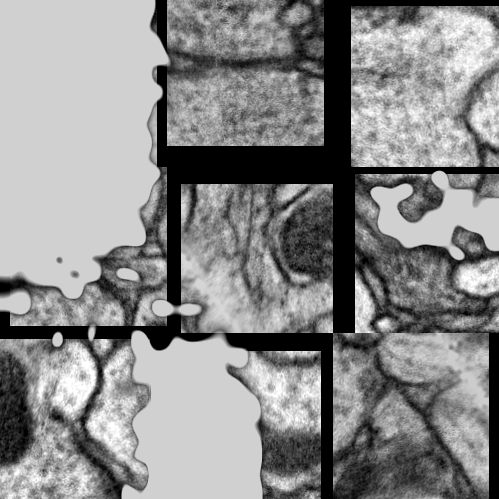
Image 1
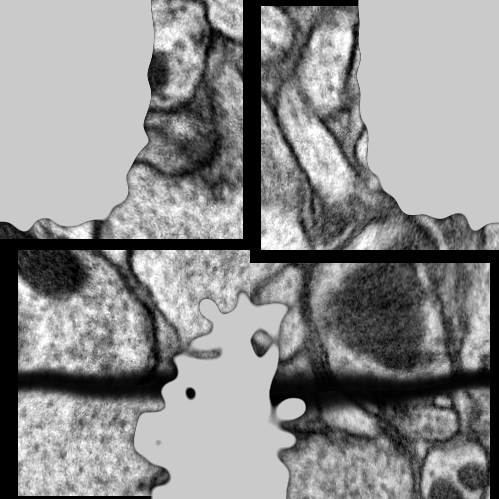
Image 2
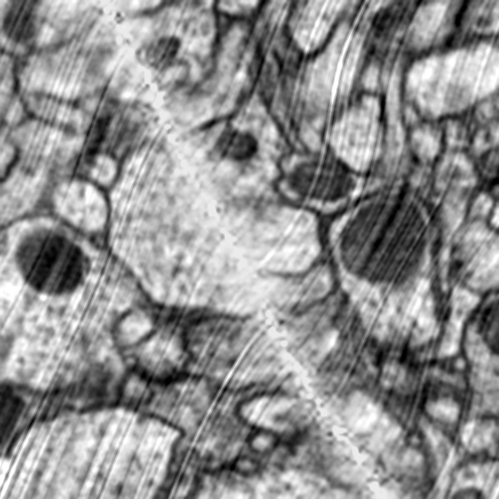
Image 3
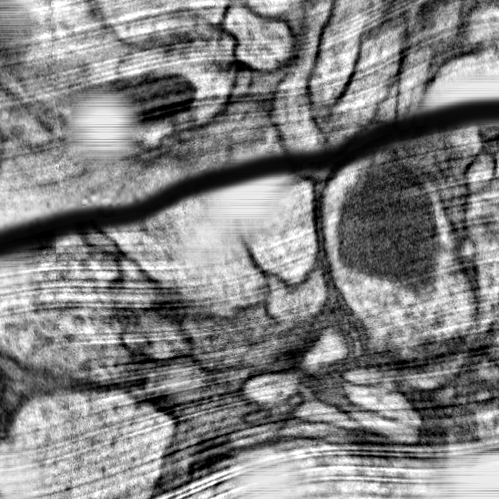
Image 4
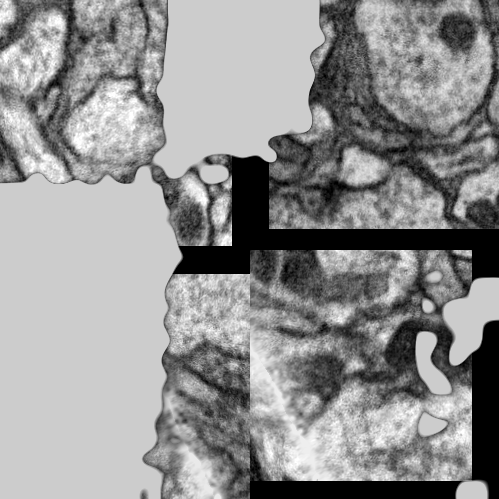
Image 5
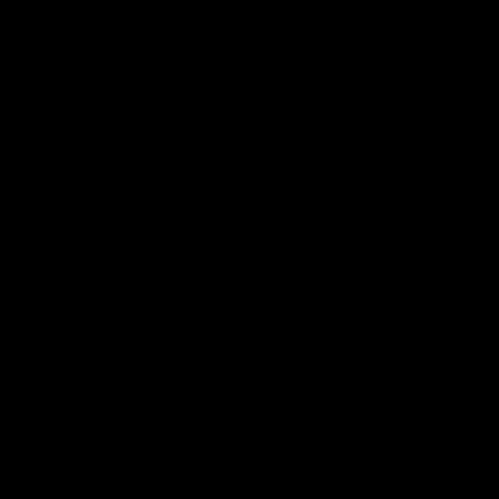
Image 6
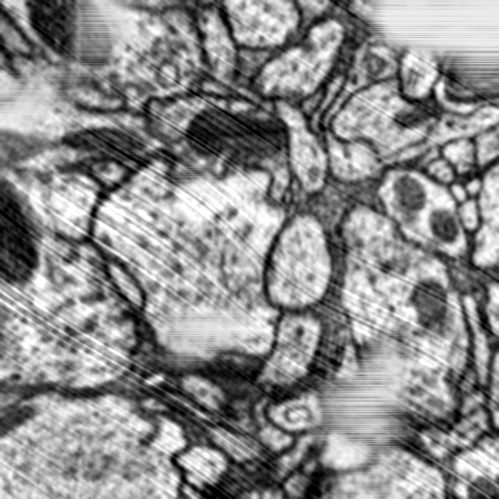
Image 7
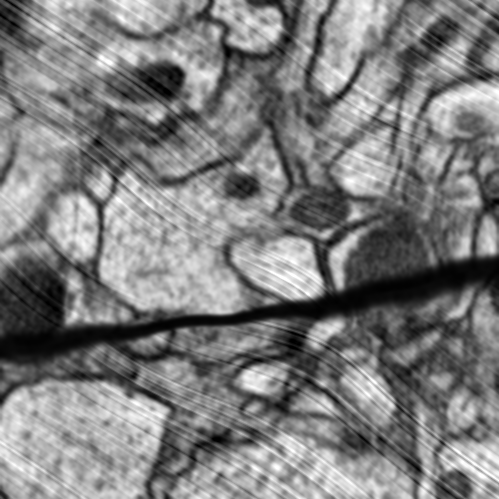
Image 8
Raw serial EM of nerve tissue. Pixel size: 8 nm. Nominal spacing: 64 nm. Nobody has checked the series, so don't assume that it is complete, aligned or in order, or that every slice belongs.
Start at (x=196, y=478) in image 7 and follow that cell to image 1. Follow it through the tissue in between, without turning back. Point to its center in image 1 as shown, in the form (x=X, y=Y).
(x=388, y=325)

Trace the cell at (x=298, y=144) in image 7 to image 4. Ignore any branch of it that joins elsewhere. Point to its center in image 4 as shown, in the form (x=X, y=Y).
(x=292, y=107)

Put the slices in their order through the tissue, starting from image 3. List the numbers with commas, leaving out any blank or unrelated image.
3, 8, 4, 2, 1, 5, 7

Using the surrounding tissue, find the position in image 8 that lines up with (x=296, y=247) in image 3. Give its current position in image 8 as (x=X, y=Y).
(x=296, y=274)

